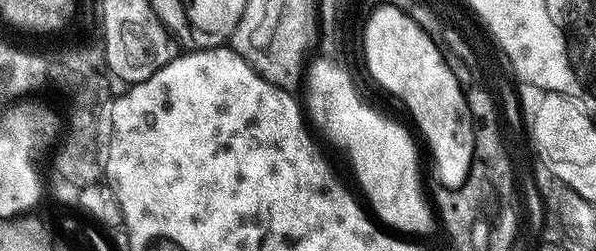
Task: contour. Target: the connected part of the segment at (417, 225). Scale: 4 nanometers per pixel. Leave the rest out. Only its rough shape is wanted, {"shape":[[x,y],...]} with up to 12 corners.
{"shape":[[336,57],[303,79],[312,125],[345,153],[386,227],[435,210],[410,127],[368,106]]}

